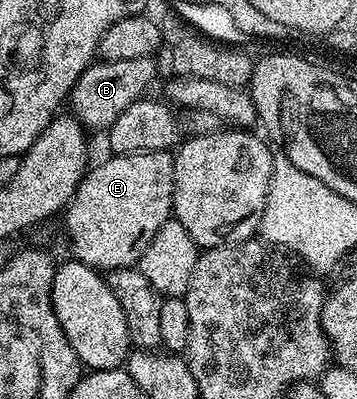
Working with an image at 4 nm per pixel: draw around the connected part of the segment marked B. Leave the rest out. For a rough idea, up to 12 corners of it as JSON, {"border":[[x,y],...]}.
{"border":[[152,57],[97,60],[76,81],[71,116],[106,131],[156,77]]}

